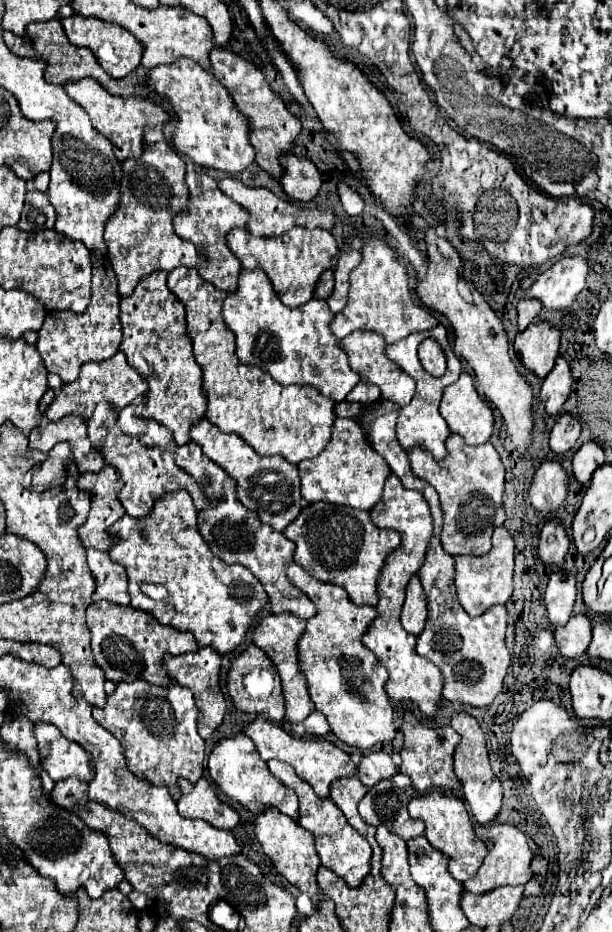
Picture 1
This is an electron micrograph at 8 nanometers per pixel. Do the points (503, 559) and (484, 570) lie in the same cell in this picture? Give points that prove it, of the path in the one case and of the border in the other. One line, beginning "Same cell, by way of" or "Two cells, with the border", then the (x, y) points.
Same cell, by way of (484, 567)

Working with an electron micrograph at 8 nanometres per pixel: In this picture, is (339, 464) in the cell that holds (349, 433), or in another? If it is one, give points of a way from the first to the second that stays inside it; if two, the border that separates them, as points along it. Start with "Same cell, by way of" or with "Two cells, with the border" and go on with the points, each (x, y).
Same cell, by way of (334, 444)

